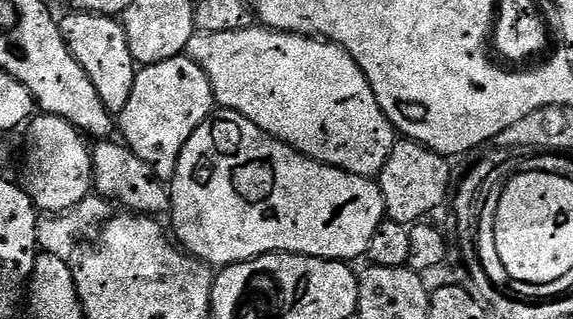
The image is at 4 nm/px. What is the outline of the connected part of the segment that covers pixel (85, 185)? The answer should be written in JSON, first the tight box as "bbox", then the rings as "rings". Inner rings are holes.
{"bbox":[19,113,94,214],"rings":[[[44,113],[33,117],[28,131],[28,153],[23,163],[23,175],[19,178],[20,186],[44,214],[72,211],[94,188],[93,157],[88,140],[66,119]]]}

